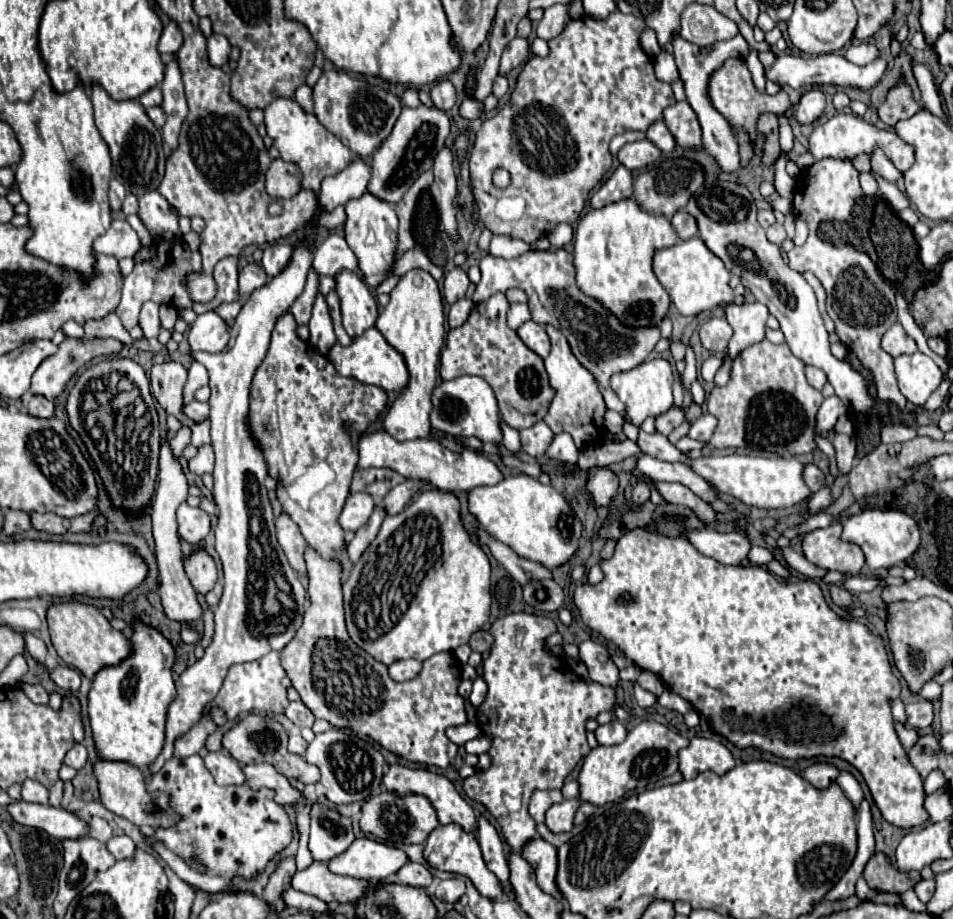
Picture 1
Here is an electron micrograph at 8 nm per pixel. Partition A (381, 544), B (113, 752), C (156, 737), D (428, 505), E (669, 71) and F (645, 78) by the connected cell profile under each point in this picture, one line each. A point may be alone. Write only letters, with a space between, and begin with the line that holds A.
A D
B C
E
F

